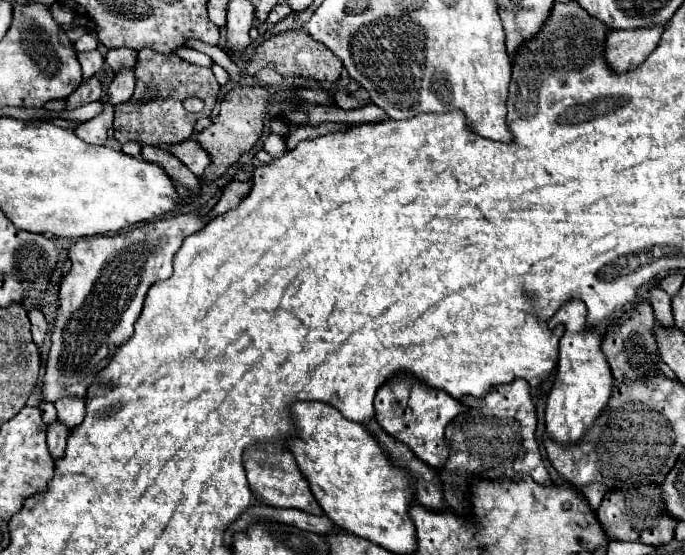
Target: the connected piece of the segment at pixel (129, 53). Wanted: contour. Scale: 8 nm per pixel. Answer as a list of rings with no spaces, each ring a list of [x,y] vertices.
[[[127,47],[109,49],[109,53],[107,53],[105,59],[111,65],[111,69],[117,71],[121,67],[133,67],[135,61],[137,61],[137,51],[135,49],[127,49]]]

